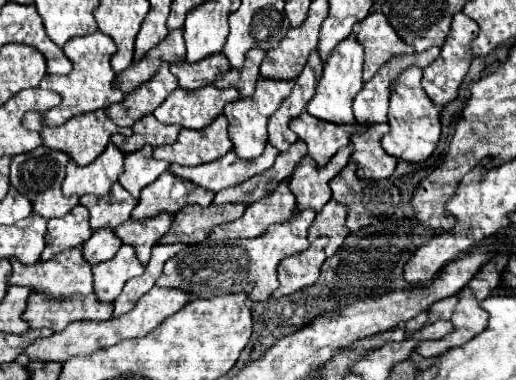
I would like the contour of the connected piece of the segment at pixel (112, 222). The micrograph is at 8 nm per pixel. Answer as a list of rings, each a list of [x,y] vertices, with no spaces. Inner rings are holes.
[[[114,182],[106,196],[82,196],[80,204],[90,210],[90,226],[96,230],[104,226],[116,228],[118,224],[126,222],[138,200],[132,198],[118,182]]]

